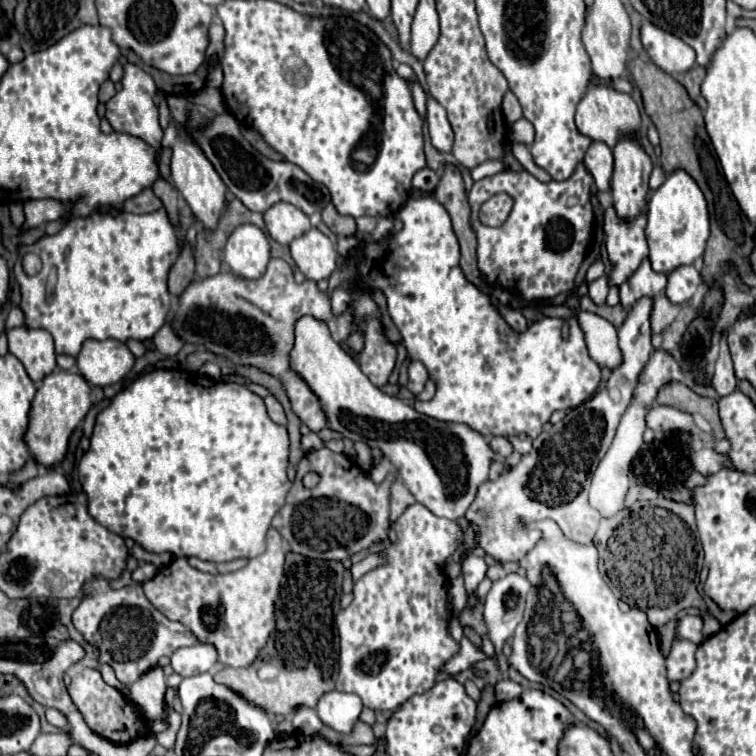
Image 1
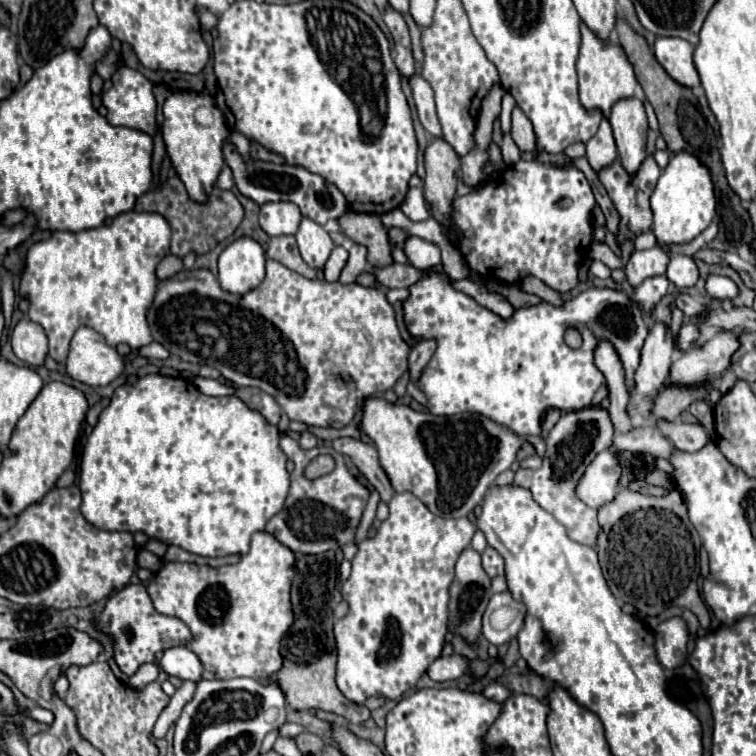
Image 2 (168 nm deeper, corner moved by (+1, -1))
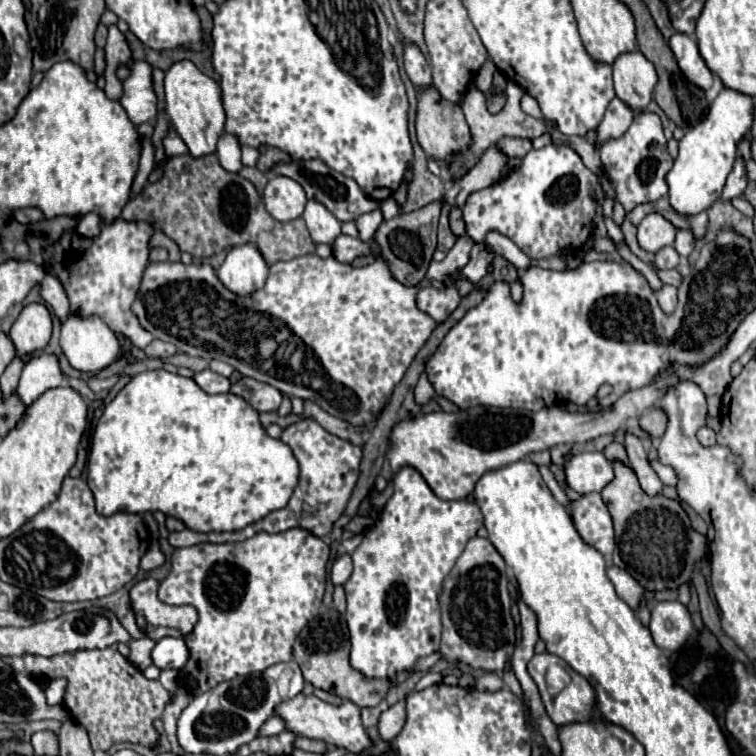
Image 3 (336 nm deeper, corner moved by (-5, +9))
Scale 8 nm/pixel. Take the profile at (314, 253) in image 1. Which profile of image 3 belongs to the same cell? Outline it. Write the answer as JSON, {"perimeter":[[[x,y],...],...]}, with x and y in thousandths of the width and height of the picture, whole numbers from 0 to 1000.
{"perimeter":[[[409,265],[401,291],[417,323],[438,323],[451,310],[451,294],[419,265]]]}

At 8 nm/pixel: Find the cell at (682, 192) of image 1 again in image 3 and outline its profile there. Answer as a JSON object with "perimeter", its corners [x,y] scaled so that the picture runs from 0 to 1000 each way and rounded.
{"perimeter":[[[956,116],[948,132],[940,138],[933,161],[917,167],[898,185],[898,204],[890,214],[890,222],[882,228],[880,241],[885,246],[885,270],[901,286],[919,286],[940,275],[956,254],[962,230],[972,217],[975,188],[985,180],[996,161],[999,132],[972,119]]]}

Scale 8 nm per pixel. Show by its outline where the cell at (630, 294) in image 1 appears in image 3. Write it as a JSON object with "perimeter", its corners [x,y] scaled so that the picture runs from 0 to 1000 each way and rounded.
{"perimeter":[[[856,283],[843,302],[843,317],[851,331],[869,336],[874,328],[890,325],[893,307],[893,299],[874,283]]]}

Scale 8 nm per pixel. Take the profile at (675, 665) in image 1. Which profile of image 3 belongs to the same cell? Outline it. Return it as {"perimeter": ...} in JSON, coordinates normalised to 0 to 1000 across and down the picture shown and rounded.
{"perimeter":[[[872,796],[861,804],[858,833],[872,857],[896,862],[917,836],[917,820],[901,796]]]}

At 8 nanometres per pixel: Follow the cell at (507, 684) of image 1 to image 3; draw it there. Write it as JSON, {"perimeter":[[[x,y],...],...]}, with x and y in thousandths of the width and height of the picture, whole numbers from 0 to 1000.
{"perimeter":[[[647,889],[647,892],[639,892],[636,897],[631,897],[631,913],[647,913],[647,915],[655,915],[655,913],[663,913],[665,910],[665,899],[660,892],[655,889]]]}

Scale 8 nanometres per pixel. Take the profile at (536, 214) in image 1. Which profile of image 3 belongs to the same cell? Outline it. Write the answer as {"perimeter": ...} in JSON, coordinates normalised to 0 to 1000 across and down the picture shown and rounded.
{"perimeter":[[[724,190],[716,198],[697,201],[689,220],[679,222],[673,233],[620,257],[612,291],[626,320],[642,323],[647,307],[660,307],[676,315],[700,341],[716,344],[776,323],[795,267],[798,251],[790,233],[769,214],[766,204],[753,193]]]}

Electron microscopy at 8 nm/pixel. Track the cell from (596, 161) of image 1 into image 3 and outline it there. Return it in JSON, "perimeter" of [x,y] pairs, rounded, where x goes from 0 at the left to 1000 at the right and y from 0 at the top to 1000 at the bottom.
{"perimeter":[[[811,130],[808,138],[803,140],[803,148],[800,148],[795,164],[790,167],[790,185],[787,185],[787,190],[798,193],[806,185],[821,183],[832,172],[837,156],[840,156],[837,146],[832,146],[832,140],[827,140],[819,130]]]}

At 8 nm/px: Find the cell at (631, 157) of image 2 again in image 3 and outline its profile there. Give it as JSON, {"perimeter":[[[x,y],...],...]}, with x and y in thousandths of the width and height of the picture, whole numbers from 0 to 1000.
{"perimeter":[[[843,66],[821,71],[811,82],[811,111],[816,130],[824,132],[840,151],[848,151],[864,132],[869,98],[864,85]]]}

